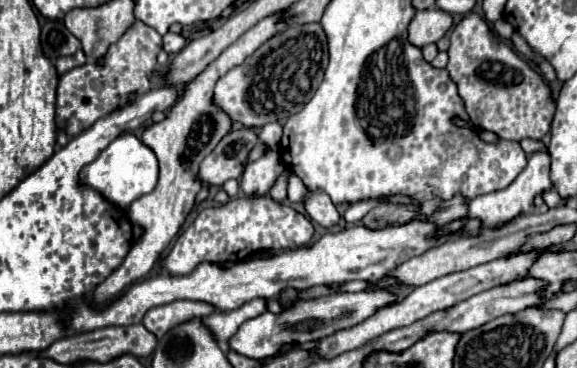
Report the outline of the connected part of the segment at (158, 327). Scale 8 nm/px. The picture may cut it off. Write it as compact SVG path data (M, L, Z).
M172 301L168 305L160 305L150 309L144 319L142 325L152 331L156 335L156 339L164 337L172 327L192 319L192 317L206 317L214 313L214 307L210 307L208 303L200 303L200 301Z

